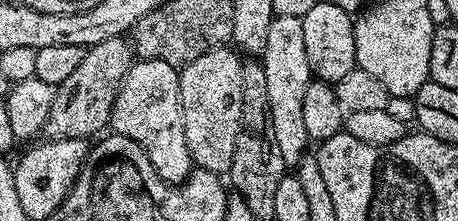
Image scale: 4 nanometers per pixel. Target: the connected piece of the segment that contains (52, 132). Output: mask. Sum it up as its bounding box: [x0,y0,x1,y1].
[43,36,135,140]

